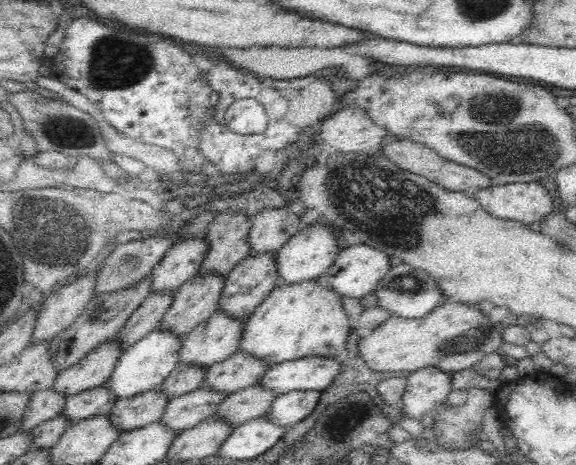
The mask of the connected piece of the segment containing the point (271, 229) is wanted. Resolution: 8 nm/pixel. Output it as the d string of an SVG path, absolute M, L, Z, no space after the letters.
M289 206L264 209L250 221L247 242L251 255L276 253L302 227L301 220Z

